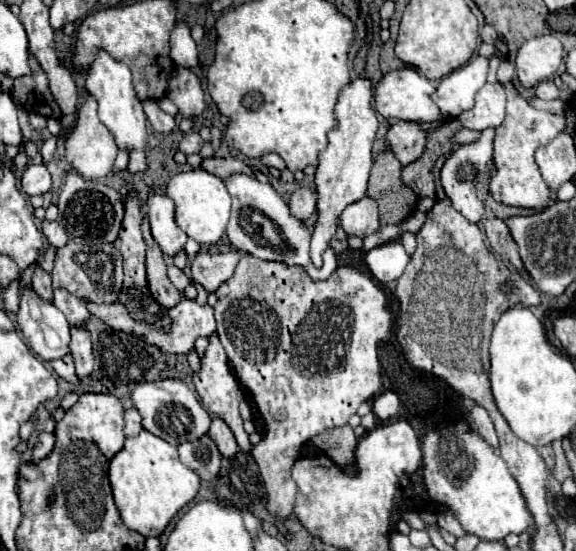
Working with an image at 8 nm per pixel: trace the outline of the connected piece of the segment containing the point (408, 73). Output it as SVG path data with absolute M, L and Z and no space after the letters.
M413 67L395 69L395 71L389 71L387 75L383 75L383 79L377 83L377 87L375 87L375 109L385 119L435 121L441 117L441 113L439 113L439 107L431 99L433 91L435 91L433 83L427 77L423 77L423 73L419 73L417 69L413 69Z

